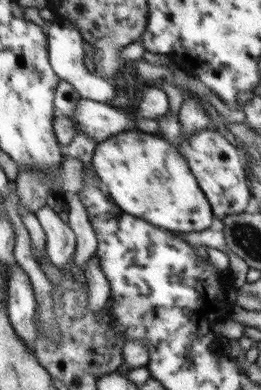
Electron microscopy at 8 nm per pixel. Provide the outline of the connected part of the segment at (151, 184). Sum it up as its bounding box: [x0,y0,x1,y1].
[92,131,216,234]

